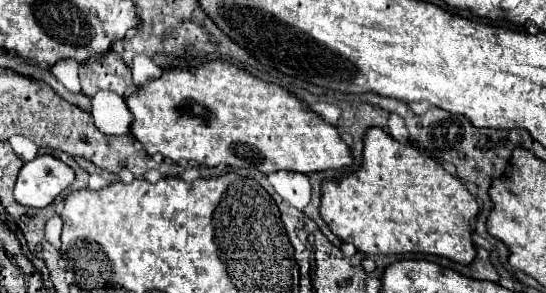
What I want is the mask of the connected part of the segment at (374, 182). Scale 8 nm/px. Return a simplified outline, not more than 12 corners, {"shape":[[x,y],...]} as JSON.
{"shape":[[383,129],[323,181],[321,217],[365,255],[471,265],[477,199]]}

